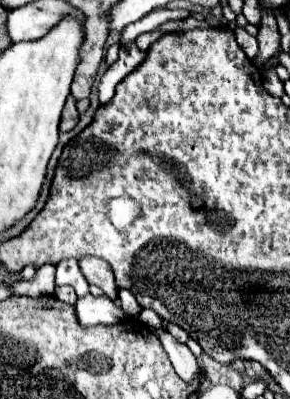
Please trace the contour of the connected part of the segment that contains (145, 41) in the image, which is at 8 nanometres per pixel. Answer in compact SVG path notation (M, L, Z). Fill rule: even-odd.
M159 29L155 31L149 31L149 33L141 33L137 39L135 39L135 45L141 47L141 51L147 51L151 47L151 43L155 43L163 33Z

